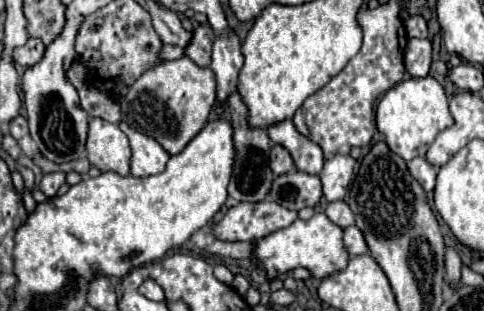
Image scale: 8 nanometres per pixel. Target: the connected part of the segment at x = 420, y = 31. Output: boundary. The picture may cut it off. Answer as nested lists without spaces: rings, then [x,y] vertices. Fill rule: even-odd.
[[[412,16],[408,22],[404,22],[406,34],[408,36],[416,36],[416,38],[426,38],[428,36],[428,28],[426,28],[426,20],[424,16]]]

